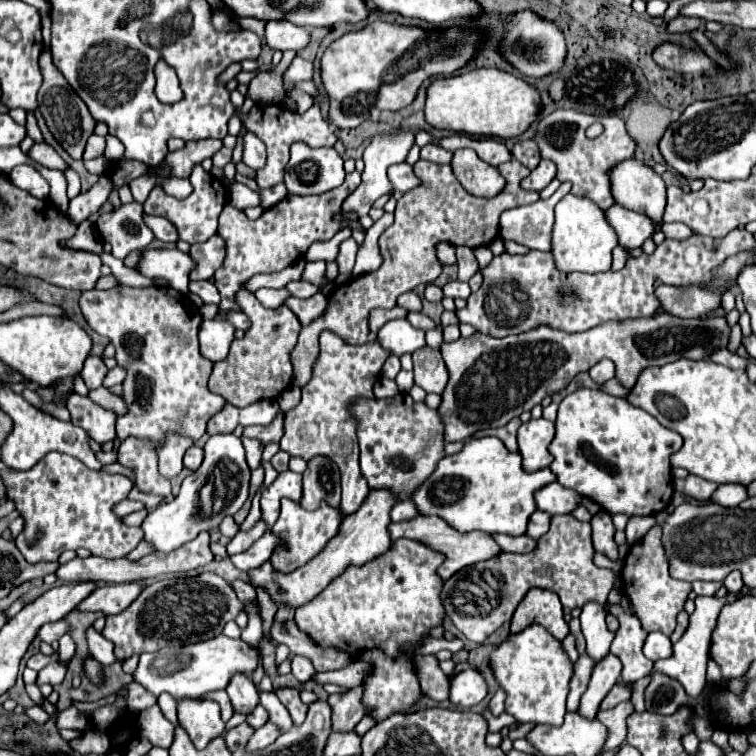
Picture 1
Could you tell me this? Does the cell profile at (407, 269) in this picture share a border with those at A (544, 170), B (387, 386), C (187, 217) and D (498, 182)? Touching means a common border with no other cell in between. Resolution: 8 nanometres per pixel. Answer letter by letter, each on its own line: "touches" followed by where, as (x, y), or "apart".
A: touches (526, 188)
B: apart
C: apart
D: touches (473, 194)

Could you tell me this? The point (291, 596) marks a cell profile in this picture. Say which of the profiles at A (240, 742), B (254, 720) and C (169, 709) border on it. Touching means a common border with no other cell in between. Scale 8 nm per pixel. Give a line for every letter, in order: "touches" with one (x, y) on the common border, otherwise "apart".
A: apart
B: apart
C: apart

